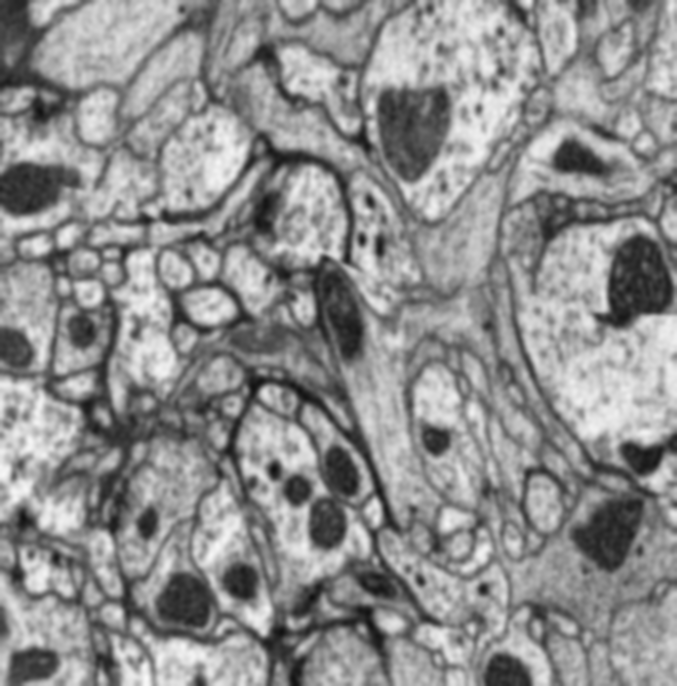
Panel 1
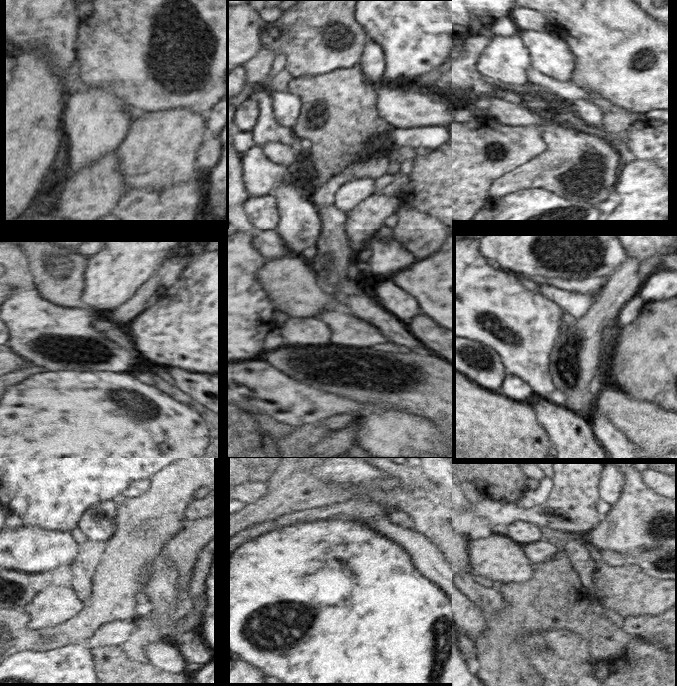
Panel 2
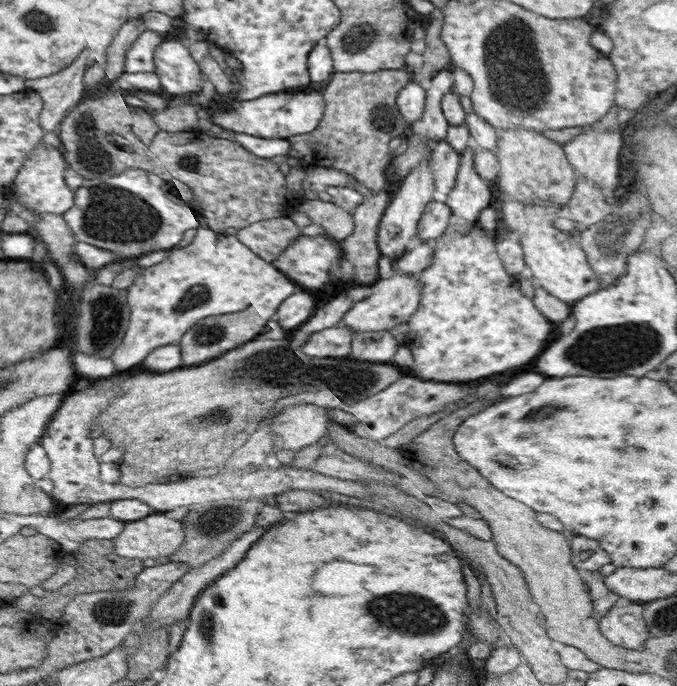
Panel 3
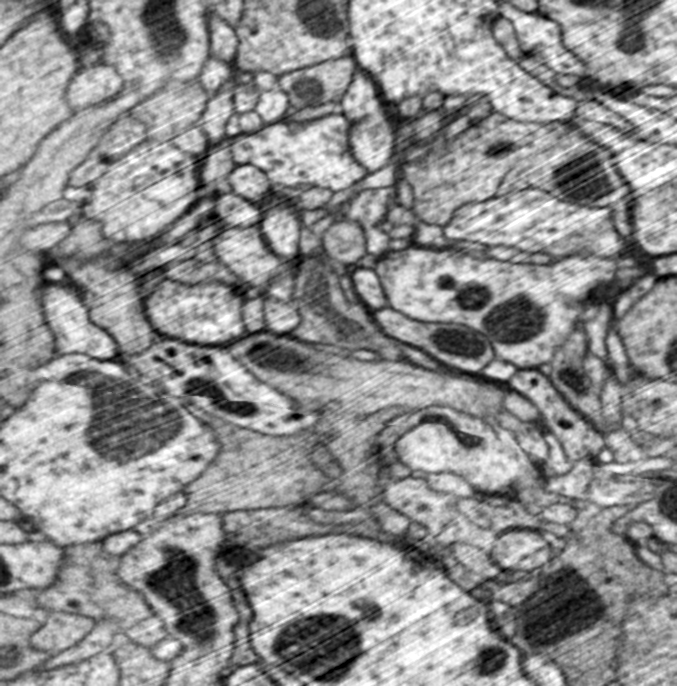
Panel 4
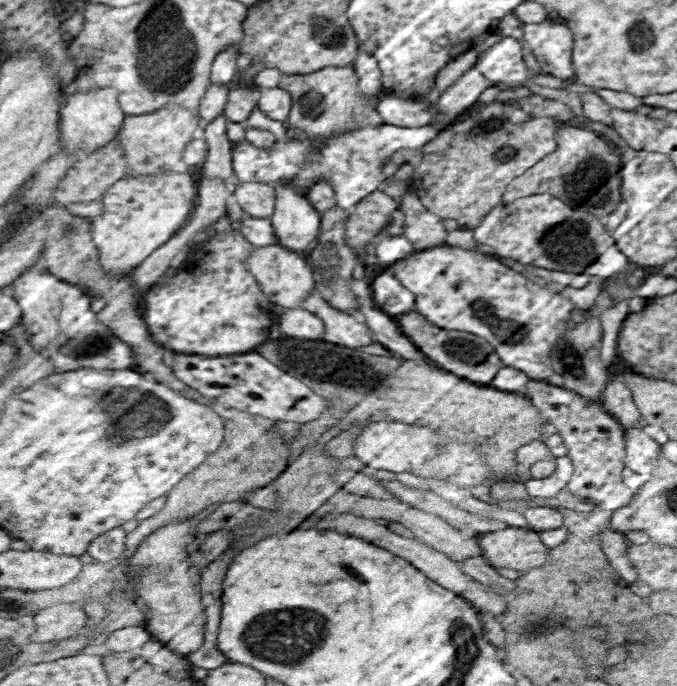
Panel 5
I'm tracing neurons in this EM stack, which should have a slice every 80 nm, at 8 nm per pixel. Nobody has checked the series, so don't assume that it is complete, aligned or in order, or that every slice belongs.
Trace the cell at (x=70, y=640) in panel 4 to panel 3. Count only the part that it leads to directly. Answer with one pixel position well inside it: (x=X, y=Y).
(x=623, y=626)

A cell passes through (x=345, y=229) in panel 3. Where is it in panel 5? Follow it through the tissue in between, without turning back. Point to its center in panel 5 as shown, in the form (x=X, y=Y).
(x=368, y=220)

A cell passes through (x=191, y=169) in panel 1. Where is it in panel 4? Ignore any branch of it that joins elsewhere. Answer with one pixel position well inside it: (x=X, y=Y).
(x=147, y=193)

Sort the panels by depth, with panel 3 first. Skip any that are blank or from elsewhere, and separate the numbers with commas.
3, 2, 5, 1, 4

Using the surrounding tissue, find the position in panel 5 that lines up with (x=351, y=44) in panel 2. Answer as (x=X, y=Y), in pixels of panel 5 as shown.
(x=342, y=44)

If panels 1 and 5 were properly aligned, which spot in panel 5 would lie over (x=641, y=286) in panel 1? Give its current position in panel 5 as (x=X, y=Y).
(x=296, y=639)

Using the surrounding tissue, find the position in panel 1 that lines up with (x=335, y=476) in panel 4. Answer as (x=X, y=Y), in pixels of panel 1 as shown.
(x=451, y=314)

